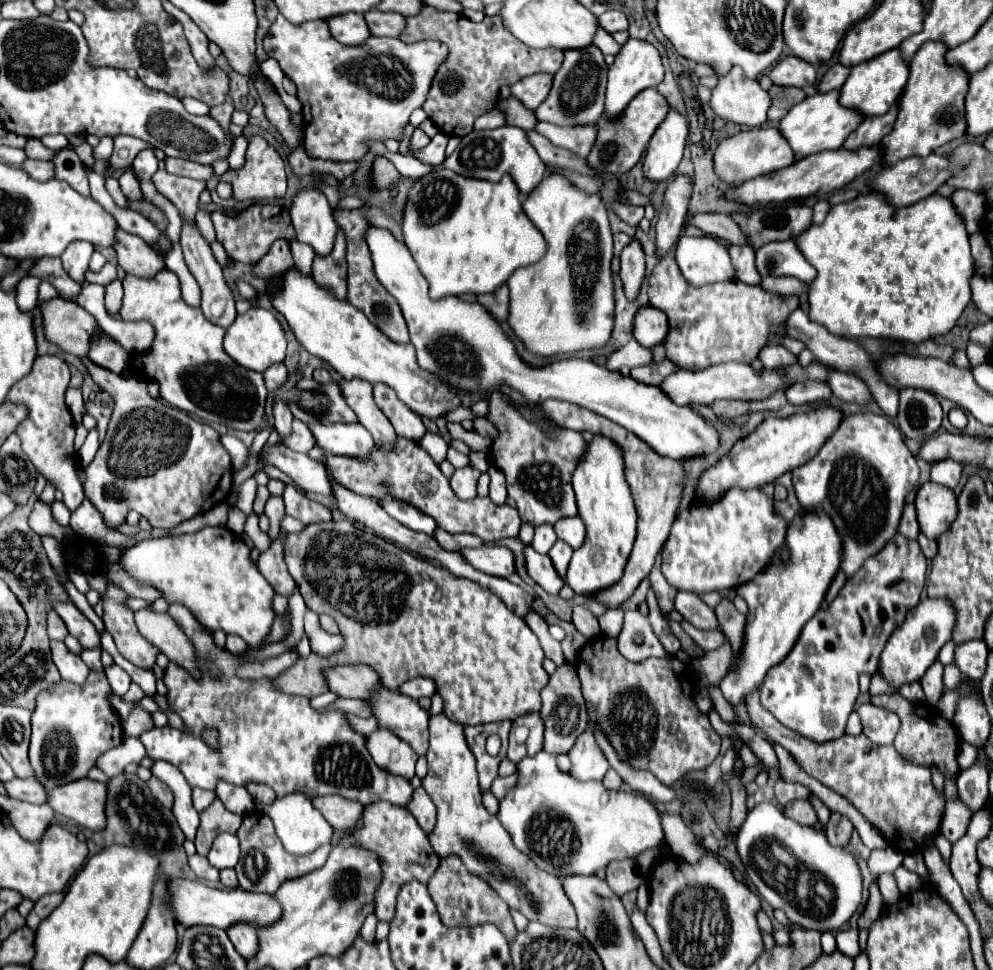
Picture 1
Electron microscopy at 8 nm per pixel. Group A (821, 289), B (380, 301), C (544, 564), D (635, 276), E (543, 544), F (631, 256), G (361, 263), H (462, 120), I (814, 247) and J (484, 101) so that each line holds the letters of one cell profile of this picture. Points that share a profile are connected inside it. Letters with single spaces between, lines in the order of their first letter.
A I
B G
C
D F
E
H J

